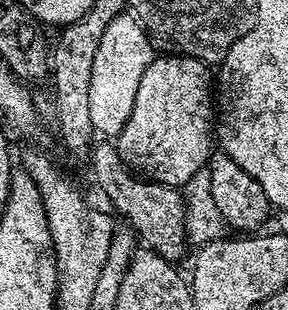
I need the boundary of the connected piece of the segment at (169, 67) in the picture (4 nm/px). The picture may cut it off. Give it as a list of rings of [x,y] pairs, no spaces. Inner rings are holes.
[[[170,54],[153,57],[146,72],[142,72],[142,84],[138,84],[130,120],[126,120],[124,131],[118,135],[118,149],[122,161],[145,179],[182,188],[194,172],[207,167],[214,150],[214,74],[208,70],[211,69],[197,58]]]

